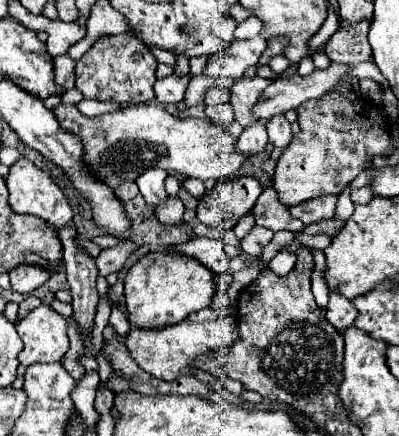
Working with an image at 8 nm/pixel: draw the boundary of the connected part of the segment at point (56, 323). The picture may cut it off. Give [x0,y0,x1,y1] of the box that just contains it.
[17,303,69,367]

